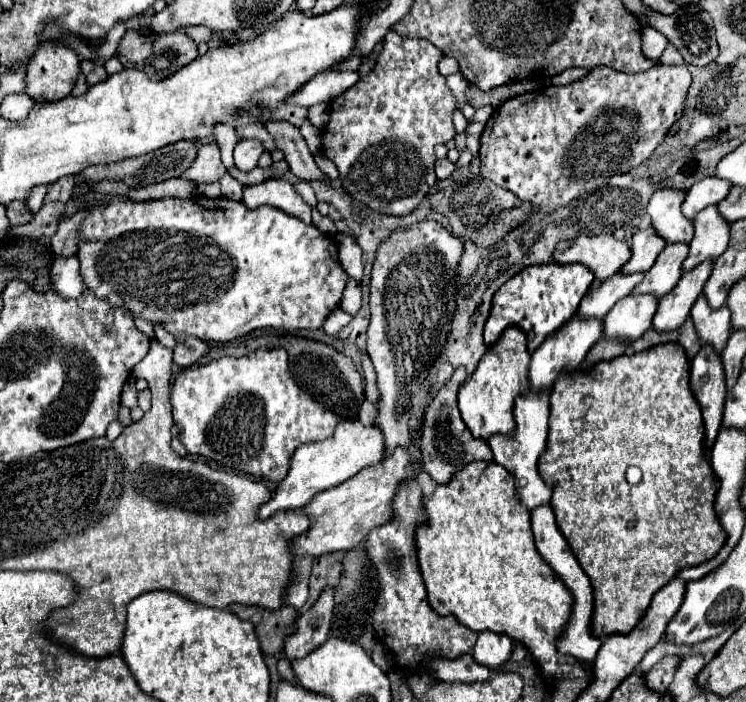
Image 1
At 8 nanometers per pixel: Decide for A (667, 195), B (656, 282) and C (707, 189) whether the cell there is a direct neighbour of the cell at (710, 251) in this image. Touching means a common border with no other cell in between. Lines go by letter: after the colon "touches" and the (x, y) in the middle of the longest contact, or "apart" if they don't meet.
A: touches (694, 230)
B: touches (685, 258)
C: touches (705, 208)

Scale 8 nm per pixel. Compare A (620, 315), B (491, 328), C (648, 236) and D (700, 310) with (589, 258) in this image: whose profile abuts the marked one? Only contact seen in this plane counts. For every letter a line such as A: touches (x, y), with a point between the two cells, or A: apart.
A: apart
B: touches (579, 263)
C: touches (630, 257)
D: apart

